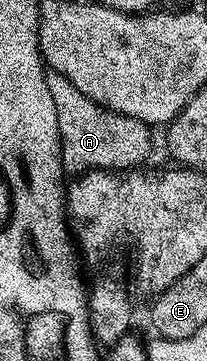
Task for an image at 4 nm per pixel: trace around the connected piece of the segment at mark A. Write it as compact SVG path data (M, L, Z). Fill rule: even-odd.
M47 69L45 74L58 117L60 155L67 175L79 176L91 170L120 172L144 163L152 146L152 132L144 122L105 110L78 91L60 72Z

